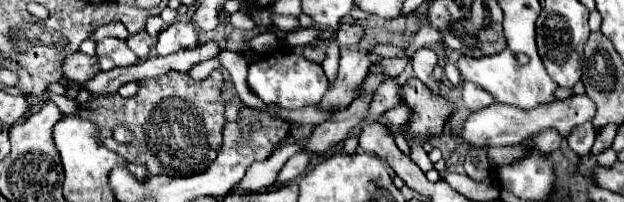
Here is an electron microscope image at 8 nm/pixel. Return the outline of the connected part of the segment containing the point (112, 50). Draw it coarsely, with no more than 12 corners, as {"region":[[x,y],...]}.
{"region":[[102,39],[98,57],[108,57],[116,67],[128,67],[138,57],[122,39]]}

